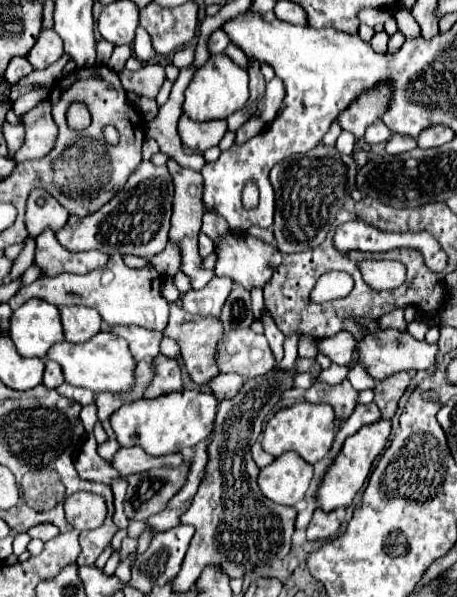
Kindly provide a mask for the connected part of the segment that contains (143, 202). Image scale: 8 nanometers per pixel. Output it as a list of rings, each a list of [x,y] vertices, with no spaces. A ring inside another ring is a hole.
[[[144,161],[140,169],[132,173],[120,195],[116,195],[98,213],[92,213],[84,219],[70,217],[68,223],[56,231],[56,239],[68,251],[96,249],[106,255],[120,253],[150,259],[166,247],[172,215],[172,197],[174,197],[174,185],[168,169]]]

